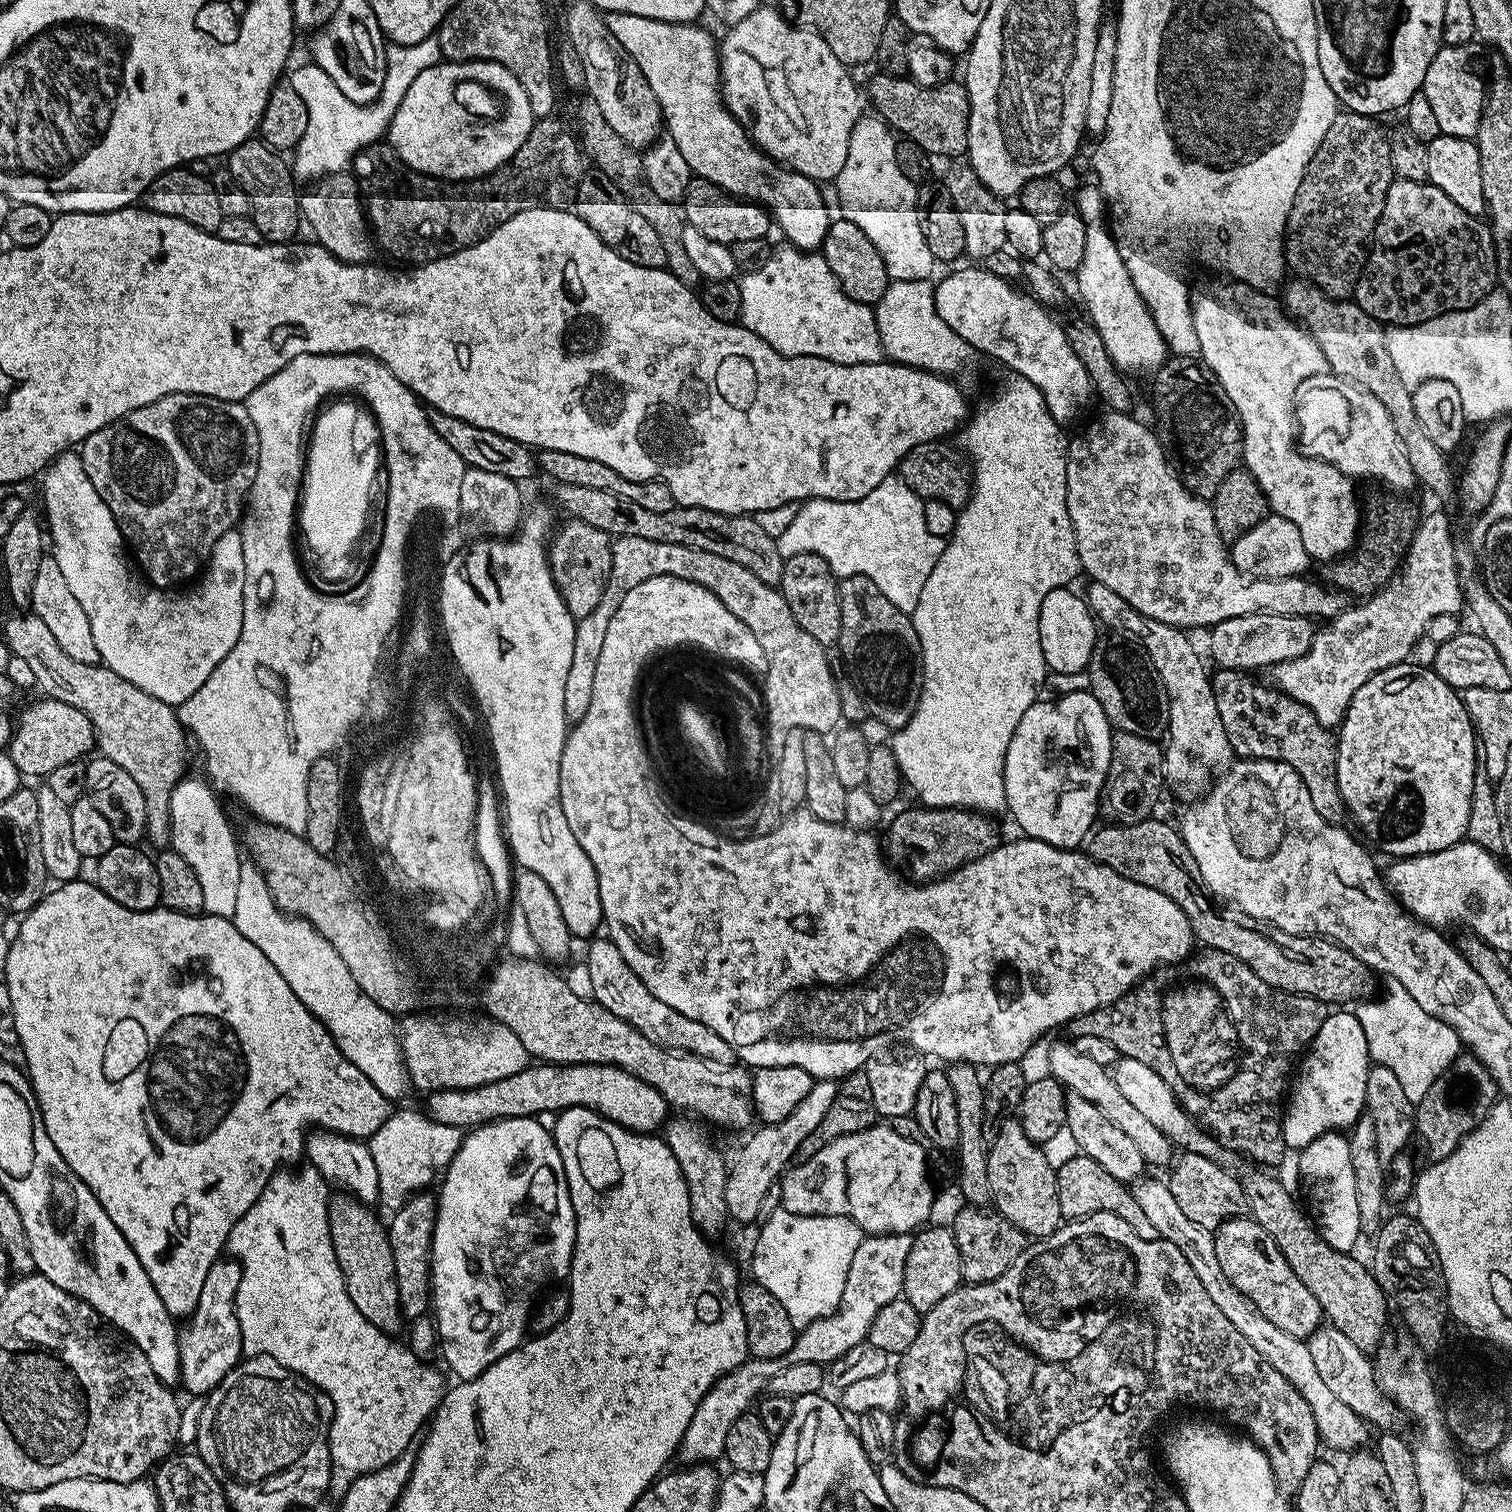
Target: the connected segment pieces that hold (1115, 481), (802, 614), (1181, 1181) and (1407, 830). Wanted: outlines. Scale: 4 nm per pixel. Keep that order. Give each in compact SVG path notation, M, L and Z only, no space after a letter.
M1111 410L1102 412L1096 417L1076 438L1069 439L1068 461L1066 462L1066 506L1070 510L1070 522L1074 526L1074 538L1078 546L1078 558L1081 569L1092 575L1091 579L1102 586L1110 586L1114 594L1126 598L1134 610L1146 614L1146 618L1154 618L1163 624L1169 624L1181 630L1188 628L1211 629L1213 624L1226 622L1226 618L1238 618L1250 614L1282 614L1283 616L1306 616L1316 622L1327 622L1336 616L1341 616L1349 607L1350 600L1345 593L1335 586L1327 583L1318 584L1314 580L1308 580L1307 575L1291 576L1290 578L1254 578L1234 566L1229 549L1218 534L1218 526L1214 522L1211 503L1207 499L1195 496L1185 486L1183 479L1178 475L1177 469L1172 468L1169 453L1161 442L1159 435L1148 425L1148 427L1136 420L1135 415L1124 412L1113 412Z
M809 552L787 557L778 587L786 598L786 606L790 606L790 614L794 614L794 622L798 622L814 642L827 646L839 641L842 630L840 590L838 578L830 570L826 558Z
M1184 1152L1181 1157L1180 1161L1177 1159L1171 1165L1172 1173L1166 1176L1166 1183L1170 1194L1174 1194L1174 1202L1178 1202L1182 1214L1186 1214L1190 1222L1205 1230L1215 1230L1224 1221L1233 1220L1235 1216L1249 1215L1246 1194L1240 1185L1239 1175L1231 1176L1223 1168L1223 1163L1206 1158L1202 1154Z
M1405 662L1395 664L1370 678L1354 694L1343 724L1338 728L1338 743L1336 746L1336 777L1338 790L1344 799L1344 806L1349 817L1356 819L1356 824L1385 852L1388 858L1403 858L1405 856L1421 856L1427 852L1446 850L1450 846L1461 843L1465 839L1470 818L1470 798L1474 790L1474 778L1478 767L1478 741L1472 720L1464 709L1461 693L1452 688L1431 667Z

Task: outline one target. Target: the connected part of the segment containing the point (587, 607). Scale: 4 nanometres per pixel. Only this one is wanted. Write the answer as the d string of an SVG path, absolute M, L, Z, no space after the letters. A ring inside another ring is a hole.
M571 518L563 521L565 524L555 529L546 548L546 563L550 566L560 600L566 602L566 610L573 620L586 618L606 590L606 582L612 573L612 541L595 526L581 520Z

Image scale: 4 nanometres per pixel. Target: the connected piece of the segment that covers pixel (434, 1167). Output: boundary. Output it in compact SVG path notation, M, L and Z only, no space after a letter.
M404 1108L401 1112L393 1111L374 1137L374 1166L378 1166L378 1190L382 1204L388 1207L387 1211L397 1212L407 1200L423 1193L427 1189L424 1187L447 1169L448 1163L460 1148L461 1139L461 1129L446 1126L438 1118L432 1117L431 1120L412 1108Z

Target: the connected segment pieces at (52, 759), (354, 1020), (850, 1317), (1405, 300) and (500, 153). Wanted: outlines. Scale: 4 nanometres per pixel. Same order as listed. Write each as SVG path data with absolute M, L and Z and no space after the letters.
M51 698L39 699L29 708L22 709L20 716L18 712L14 720L12 741L6 749L8 757L14 762L14 766L18 766L21 777L24 778L47 778L58 766L66 766L66 762L84 760L96 748L94 726L90 718L82 714L82 710Z
M244 862L241 866L238 885L238 899L231 918L236 929L250 940L257 952L270 958L272 968L278 970L290 986L290 992L298 994L302 1006L316 1015L326 1026L329 1037L335 1040L338 1050L389 1101L396 1102L399 1096L410 1091L410 1079L398 1035L398 1024L392 1012L382 1010L368 993L363 992L354 982L354 974L346 970L346 962L322 938L322 934L310 922L290 916L276 906L274 898L255 863Z
M891 1232L885 1236L865 1235L864 1241L854 1250L854 1259L842 1290L840 1304L834 1314L810 1322L810 1326L799 1329L794 1346L786 1357L787 1363L814 1362L821 1366L832 1365L854 1346L868 1339L870 1322L886 1302L901 1299L906 1274L906 1254L910 1254L912 1236L903 1232Z
M1393 179L1390 190L1386 190L1386 206L1382 206L1382 214L1378 218L1378 226L1372 235L1368 260L1364 263L1364 269L1360 272L1359 282L1356 283L1354 303L1362 310L1366 310L1366 314L1370 314L1370 318L1380 321L1381 325L1407 326L1433 320L1439 316L1444 316L1448 312L1461 312L1467 308L1472 308L1479 304L1489 292L1493 291L1497 284L1496 251L1492 245L1491 227L1483 219L1466 214L1466 210L1462 210L1462 206L1458 206L1458 202L1446 198L1446 194L1442 194L1442 190L1438 190L1438 186L1427 182L1419 184L1409 180Z
M493 60L441 62L414 78L388 124L386 140L407 168L455 182L485 176L514 158L533 123L530 98L506 66Z

